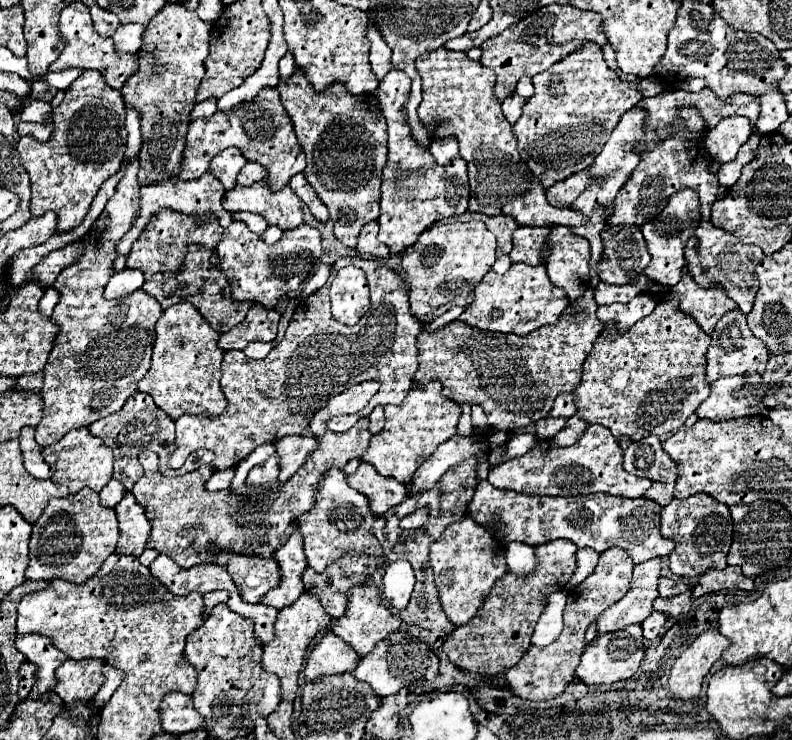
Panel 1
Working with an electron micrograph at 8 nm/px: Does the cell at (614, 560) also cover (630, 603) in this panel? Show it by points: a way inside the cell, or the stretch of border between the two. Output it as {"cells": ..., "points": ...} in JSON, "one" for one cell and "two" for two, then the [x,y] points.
{"cells":"two","points":[[597,622],[598,617],[608,607],[617,603],[628,592],[635,564]]}

